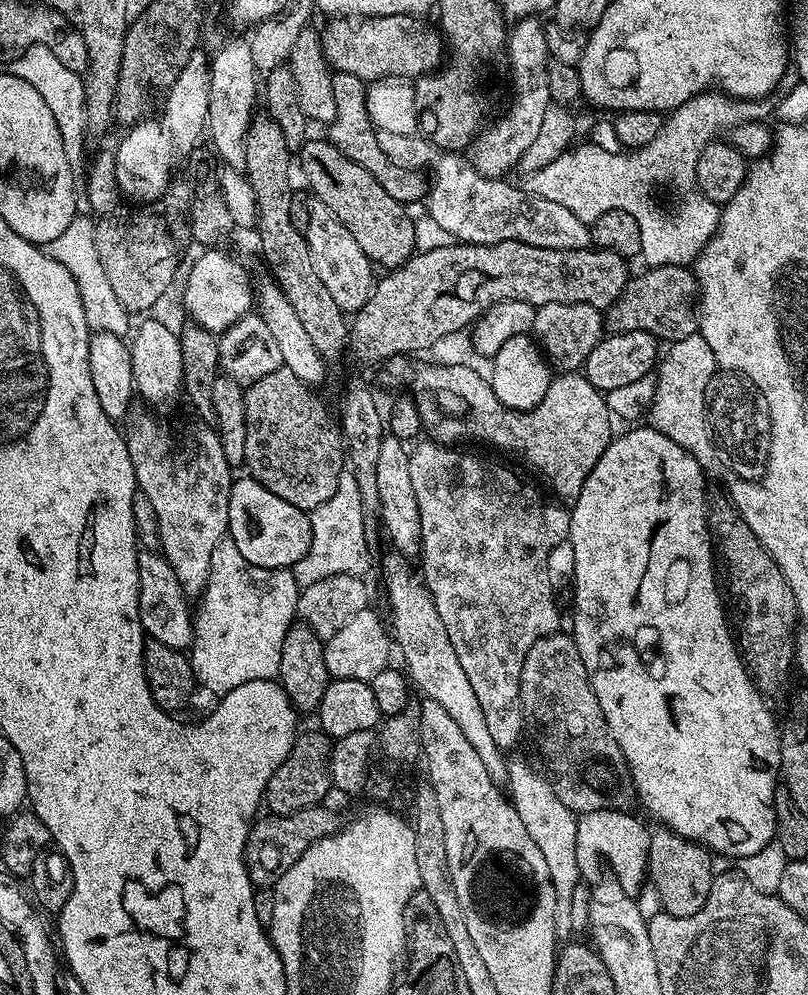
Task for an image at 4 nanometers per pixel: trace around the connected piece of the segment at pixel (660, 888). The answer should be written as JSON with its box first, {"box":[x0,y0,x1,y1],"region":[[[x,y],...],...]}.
{"box":[647,826,714,916],"region":[[[660,826],[657,829],[657,832],[653,831],[648,837],[647,879],[650,881],[651,887],[656,889],[660,899],[660,907],[663,911],[675,916],[698,914],[698,910],[702,910],[702,906],[707,902],[708,896],[712,892],[712,881],[714,879],[714,871],[712,872],[713,853],[704,845],[686,839],[685,836],[672,831],[671,828]]]}

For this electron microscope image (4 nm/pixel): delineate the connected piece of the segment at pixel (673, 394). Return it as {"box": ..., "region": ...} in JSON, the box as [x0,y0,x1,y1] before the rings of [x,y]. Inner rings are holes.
{"box":[648,332,720,472],"region":[[[699,332],[689,338],[673,341],[665,349],[659,363],[655,396],[648,411],[649,425],[688,449],[708,472],[717,468],[720,459],[719,449],[713,442],[707,422],[708,386],[717,371],[714,352]]]}

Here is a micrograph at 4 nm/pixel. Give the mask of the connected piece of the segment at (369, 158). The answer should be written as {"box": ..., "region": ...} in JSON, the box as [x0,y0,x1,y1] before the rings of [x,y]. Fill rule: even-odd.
{"box":[326,72,425,206],"region":[[[341,72],[333,75],[332,89],[334,90],[334,102],[336,103],[336,113],[331,124],[327,125],[326,136],[331,140],[334,146],[338,146],[338,150],[342,150],[342,154],[346,154],[346,158],[350,158],[354,162],[358,162],[358,166],[362,166],[366,170],[370,170],[370,174],[374,174],[374,178],[378,178],[378,186],[382,186],[382,190],[386,190],[386,194],[390,194],[390,198],[399,200],[405,206],[412,206],[416,199],[421,199],[420,187],[425,187],[424,180],[419,171],[404,168],[396,165],[390,157],[379,148],[377,138],[377,129],[374,127],[371,118],[368,116],[367,102],[364,98],[352,100],[352,84],[354,78],[350,74]]]}

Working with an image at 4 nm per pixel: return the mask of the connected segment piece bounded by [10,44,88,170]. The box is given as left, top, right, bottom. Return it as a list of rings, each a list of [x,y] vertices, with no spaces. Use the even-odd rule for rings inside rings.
[[[30,46],[21,56],[14,58],[10,70],[22,82],[30,82],[38,94],[50,106],[50,114],[54,114],[54,122],[58,122],[58,134],[62,134],[62,150],[66,150],[66,158],[73,170],[80,168],[80,158],[84,154],[84,136],[86,137],[86,118],[84,117],[84,77],[79,72],[68,69],[59,58],[46,46]]]

